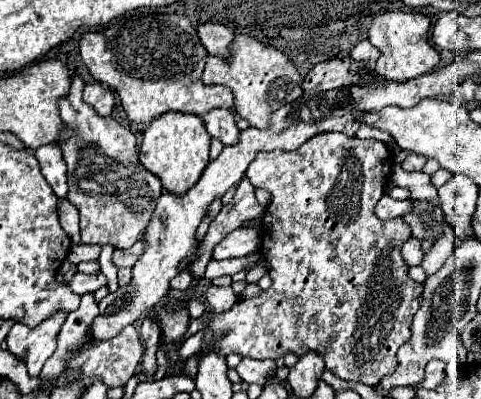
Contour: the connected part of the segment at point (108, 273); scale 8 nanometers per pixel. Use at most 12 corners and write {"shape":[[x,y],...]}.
{"shape":[[102,247],[99,257],[101,273],[107,277],[111,293],[119,287],[118,268],[112,263],[114,248]]}

